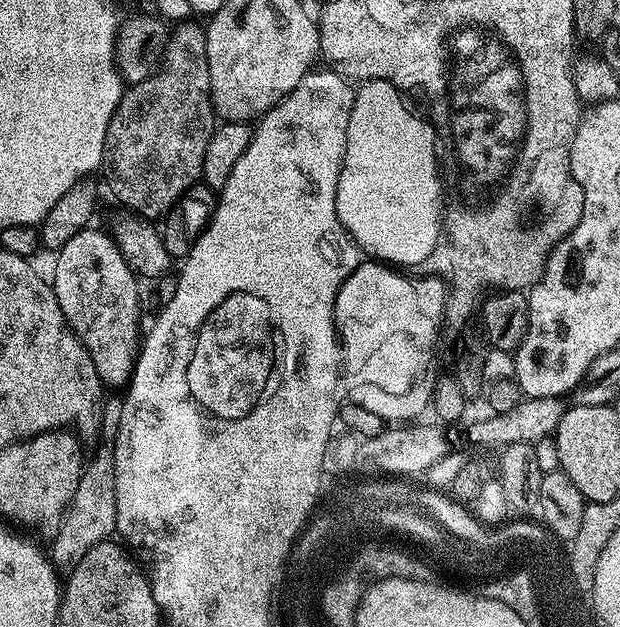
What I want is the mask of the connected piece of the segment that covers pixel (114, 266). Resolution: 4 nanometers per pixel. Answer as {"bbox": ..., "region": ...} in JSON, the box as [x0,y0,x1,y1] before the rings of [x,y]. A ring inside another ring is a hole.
{"bbox":[52,228,140,386],"region":[[[94,228],[82,229],[56,253],[52,284],[60,311],[64,311],[64,319],[84,343],[88,355],[92,355],[103,386],[123,386],[134,373],[134,362],[140,352],[140,281],[126,262],[117,240],[109,232],[101,233]]]}

